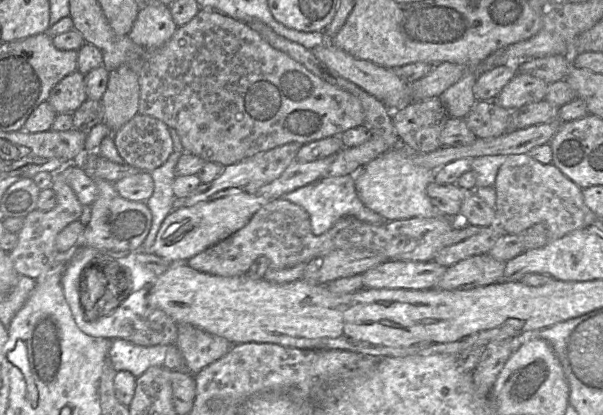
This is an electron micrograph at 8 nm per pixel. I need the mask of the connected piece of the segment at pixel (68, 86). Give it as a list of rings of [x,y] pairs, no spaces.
[[[75,71],[65,76],[50,91],[46,101],[57,114],[73,114],[87,99],[85,75]]]

